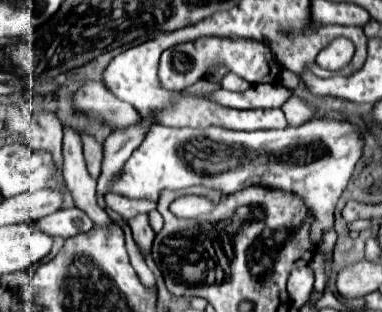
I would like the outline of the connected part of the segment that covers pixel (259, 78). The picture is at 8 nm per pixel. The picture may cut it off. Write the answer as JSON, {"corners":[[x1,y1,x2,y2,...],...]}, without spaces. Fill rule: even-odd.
{"corners":[[209,36,209,38,197,38,193,42,183,42,183,44,177,44,169,50,165,50,161,54,161,62,159,62,159,70,161,70,159,80,163,80,163,86,167,90,179,92,179,90,195,84,197,80,201,80,203,74,211,66,221,66,221,64,225,64,231,72,245,78,252,85,277,82,279,74,281,74,281,66,277,64,277,60,273,60,273,53,265,44,261,44,257,40],[163,74,169,74,169,76,163,76]]}

